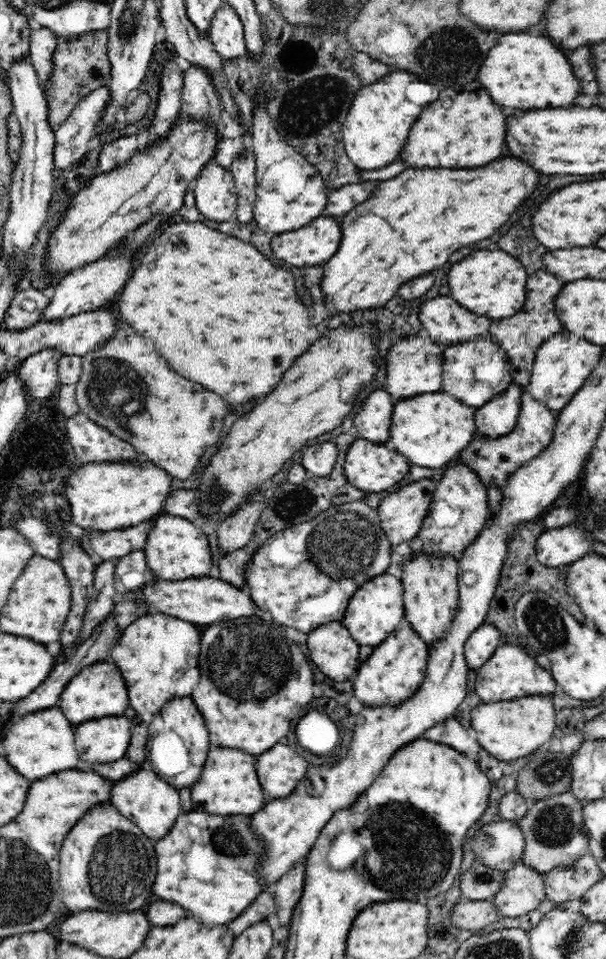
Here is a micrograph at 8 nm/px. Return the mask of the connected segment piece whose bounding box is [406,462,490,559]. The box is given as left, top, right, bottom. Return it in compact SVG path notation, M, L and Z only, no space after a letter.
M465 462L448 468L444 474L444 480L438 480L435 485L433 500L418 536L406 541L411 548L411 556L420 551L426 551L434 555L450 553L458 559L462 556L463 549L482 529L489 512L487 487L482 484L481 477Z

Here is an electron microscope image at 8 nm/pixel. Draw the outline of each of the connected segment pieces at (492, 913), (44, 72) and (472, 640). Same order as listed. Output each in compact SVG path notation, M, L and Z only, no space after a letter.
M463 900L462 904L456 904L453 910L452 924L458 930L480 931L502 918L492 900Z
M34 27L30 34L29 59L34 72L38 75L38 82L50 100L47 89L52 82L53 54L57 50L58 36L46 27Z
M492 624L480 625L465 642L465 659L472 674L496 652L503 643L501 632Z

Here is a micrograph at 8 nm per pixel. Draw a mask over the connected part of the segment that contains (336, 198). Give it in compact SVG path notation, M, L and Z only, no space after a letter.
M361 181L358 184L344 185L328 191L324 214L334 218L341 218L350 212L360 201L366 200L375 181Z

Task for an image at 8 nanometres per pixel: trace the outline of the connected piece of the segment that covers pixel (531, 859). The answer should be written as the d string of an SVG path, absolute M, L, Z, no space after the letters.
M572 791L531 802L526 816L516 821L524 838L522 863L532 871L546 874L556 866L570 866L587 853L588 845L583 842L582 808L583 802Z

